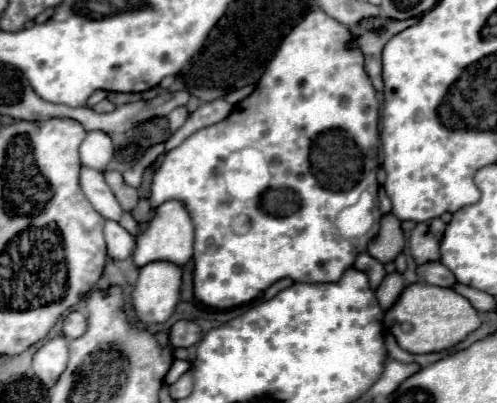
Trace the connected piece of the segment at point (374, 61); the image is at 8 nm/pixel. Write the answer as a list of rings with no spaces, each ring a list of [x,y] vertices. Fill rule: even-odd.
[[[374,17],[358,23],[352,27],[352,33],[356,35],[356,45],[366,55],[366,71],[376,87],[376,91],[382,91],[382,65],[380,65],[380,51],[384,49],[386,41],[390,37],[398,35],[402,29],[408,29],[410,25],[416,25],[420,19],[406,19],[406,21],[392,21],[386,17]]]

